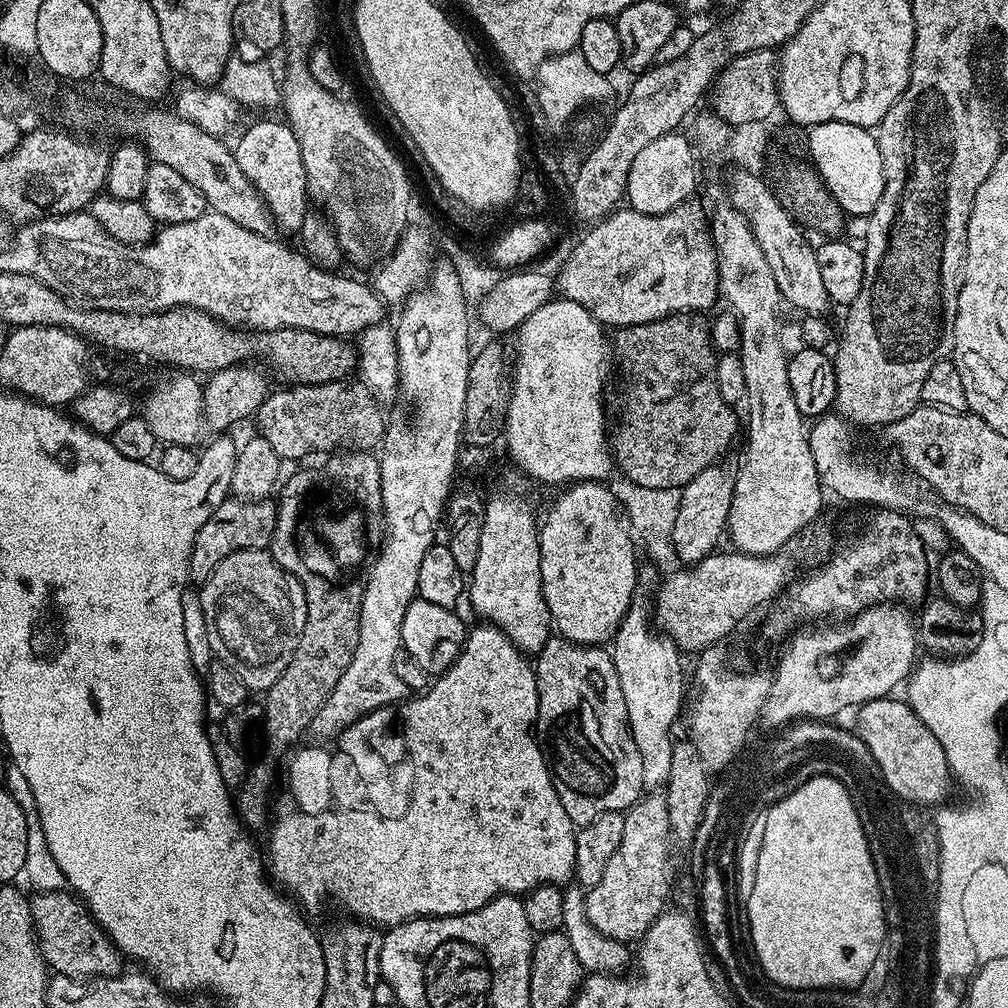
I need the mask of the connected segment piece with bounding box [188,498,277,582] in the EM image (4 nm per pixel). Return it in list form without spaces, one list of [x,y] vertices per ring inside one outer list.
[[[268,498],[224,500],[222,506],[218,506],[218,510],[210,514],[210,518],[206,518],[202,530],[198,530],[198,538],[194,538],[194,550],[190,554],[190,566],[188,567],[189,577],[197,582],[208,580],[212,571],[216,569],[216,564],[240,548],[267,549],[272,543],[276,525],[276,509],[277,505]]]

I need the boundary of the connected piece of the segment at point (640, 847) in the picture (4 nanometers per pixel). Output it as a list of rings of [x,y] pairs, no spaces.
[[[663,795],[636,801],[624,812],[622,842],[606,862],[598,886],[587,889],[584,897],[586,918],[604,936],[625,942],[639,941],[649,926],[666,910],[672,872],[668,869],[668,844],[672,840],[668,802]]]

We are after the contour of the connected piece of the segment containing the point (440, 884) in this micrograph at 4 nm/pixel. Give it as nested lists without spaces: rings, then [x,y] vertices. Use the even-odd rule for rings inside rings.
[[[480,622],[477,625],[477,628],[473,632],[471,629],[465,635],[464,645],[458,654],[458,658],[445,672],[439,673],[429,683],[427,688],[423,689],[419,694],[413,695],[411,698],[402,700],[397,704],[388,704],[384,708],[367,712],[361,720],[356,720],[349,728],[344,729],[339,736],[335,737],[334,744],[336,744],[336,749],[329,756],[324,748],[302,748],[303,746],[297,747],[291,753],[290,759],[292,758],[292,761],[288,764],[288,788],[292,791],[292,796],[296,799],[300,812],[292,812],[288,817],[280,816],[277,820],[275,817],[274,823],[270,828],[272,837],[268,840],[268,852],[266,848],[266,872],[305,913],[311,914],[311,912],[318,911],[323,906],[324,899],[329,896],[330,899],[337,900],[352,915],[349,917],[355,918],[357,921],[367,922],[373,926],[395,926],[397,924],[404,924],[417,916],[457,916],[458,914],[466,914],[467,912],[473,912],[482,906],[486,906],[486,902],[490,902],[496,896],[523,894],[531,890],[531,888],[537,888],[539,884],[558,884],[564,886],[573,879],[576,871],[576,833],[578,828],[577,825],[573,824],[570,814],[566,814],[566,809],[562,807],[562,798],[558,798],[558,790],[554,790],[552,771],[548,768],[544,749],[539,739],[534,735],[534,725],[536,723],[536,715],[538,714],[538,686],[536,685],[536,670],[533,661],[525,653],[521,652],[512,643],[512,639],[499,627],[489,622]]]

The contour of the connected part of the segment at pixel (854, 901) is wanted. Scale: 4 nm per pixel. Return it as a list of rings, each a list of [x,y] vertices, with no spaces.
[[[815,776],[805,784],[799,784],[793,792],[781,795],[780,800],[769,807],[769,836],[762,842],[760,876],[751,884],[752,887],[752,928],[756,948],[760,948],[760,960],[764,960],[764,968],[768,968],[776,980],[784,980],[784,984],[857,984],[860,976],[864,976],[864,968],[872,964],[872,956],[876,956],[876,944],[880,944],[880,907],[884,905],[883,894],[880,892],[878,874],[869,852],[858,838],[858,827],[852,806],[840,784],[831,784],[828,776]]]

